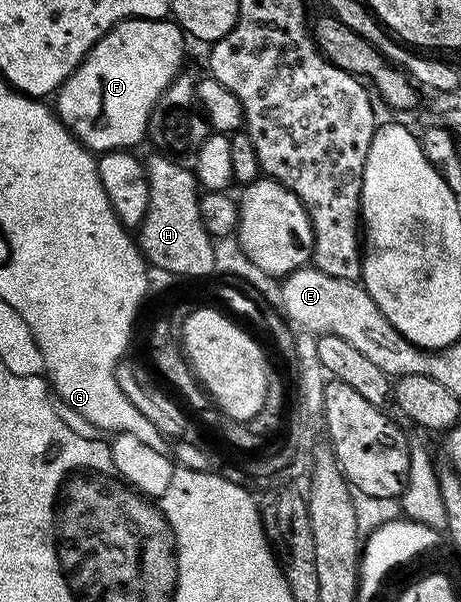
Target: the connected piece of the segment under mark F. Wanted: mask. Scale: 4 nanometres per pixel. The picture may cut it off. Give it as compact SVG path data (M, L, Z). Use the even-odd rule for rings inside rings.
M126 18L83 57L83 62L65 79L53 98L53 109L63 125L92 152L126 150L144 141L149 116L165 88L180 73L185 35L171 20Z

